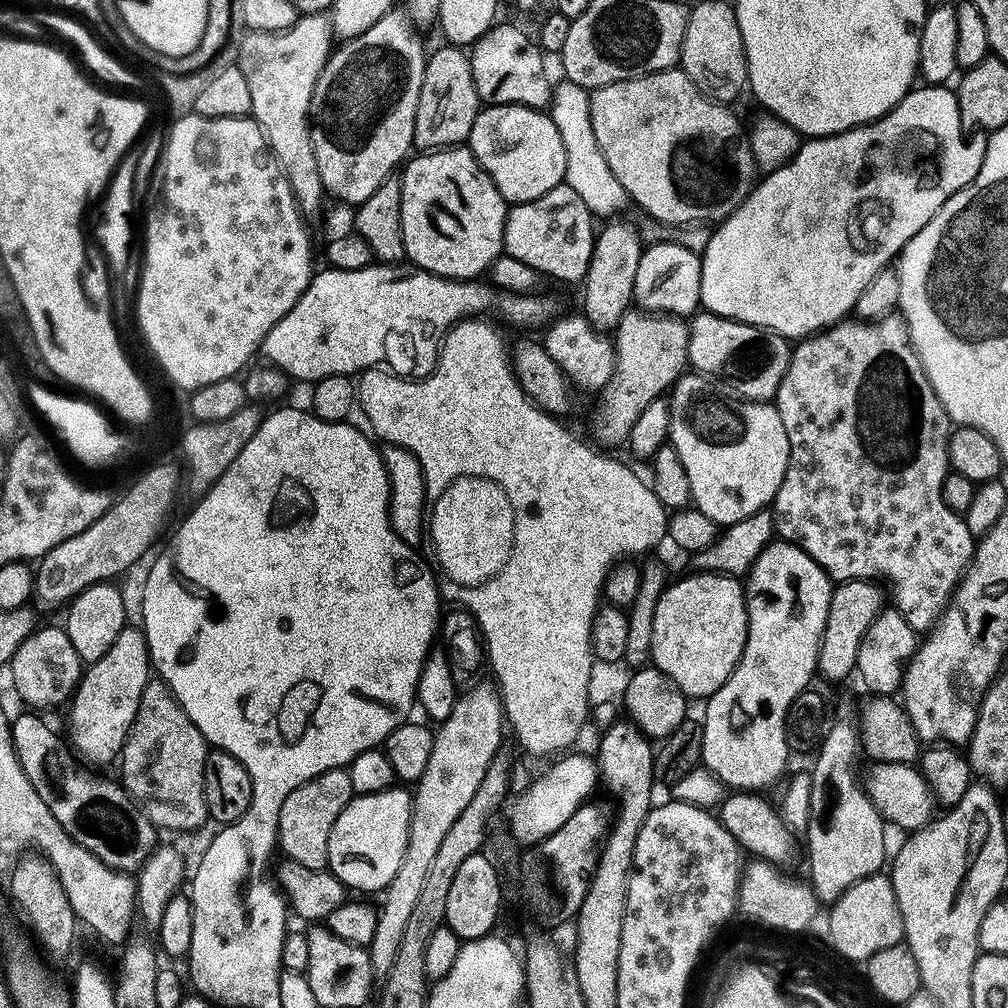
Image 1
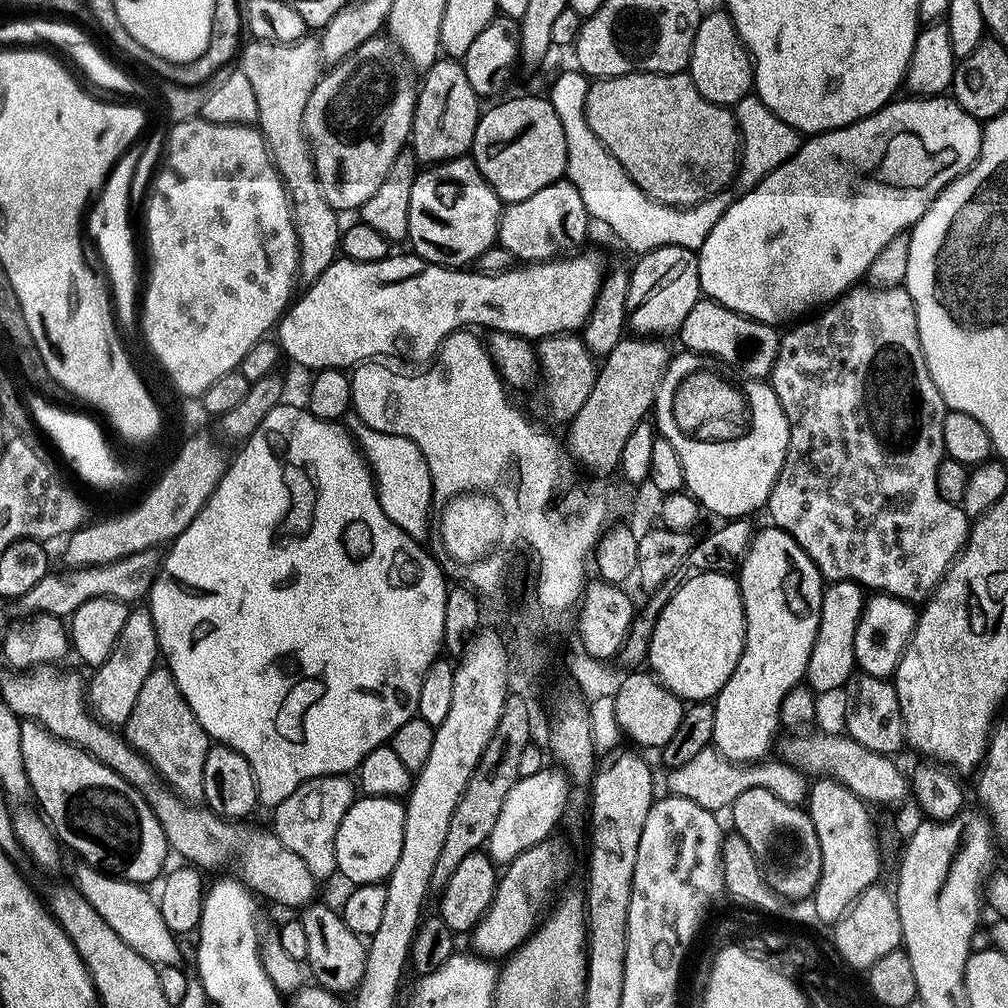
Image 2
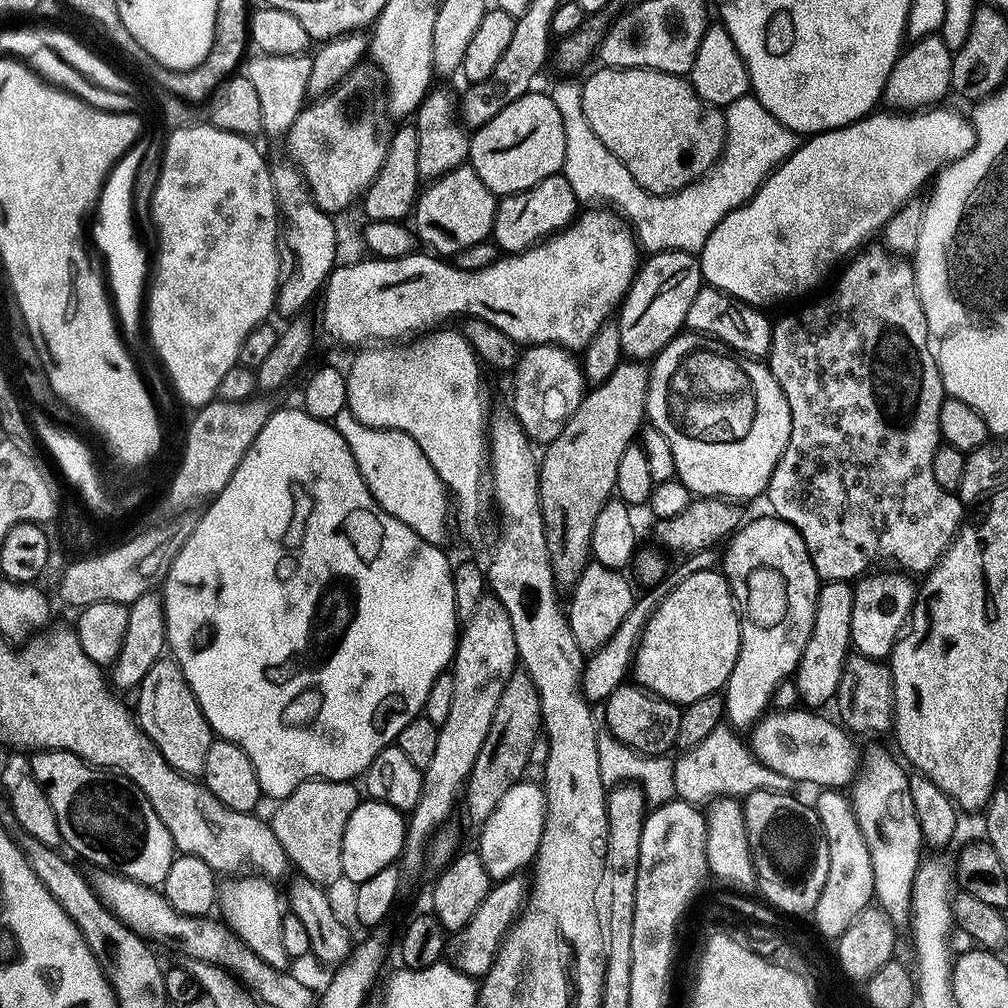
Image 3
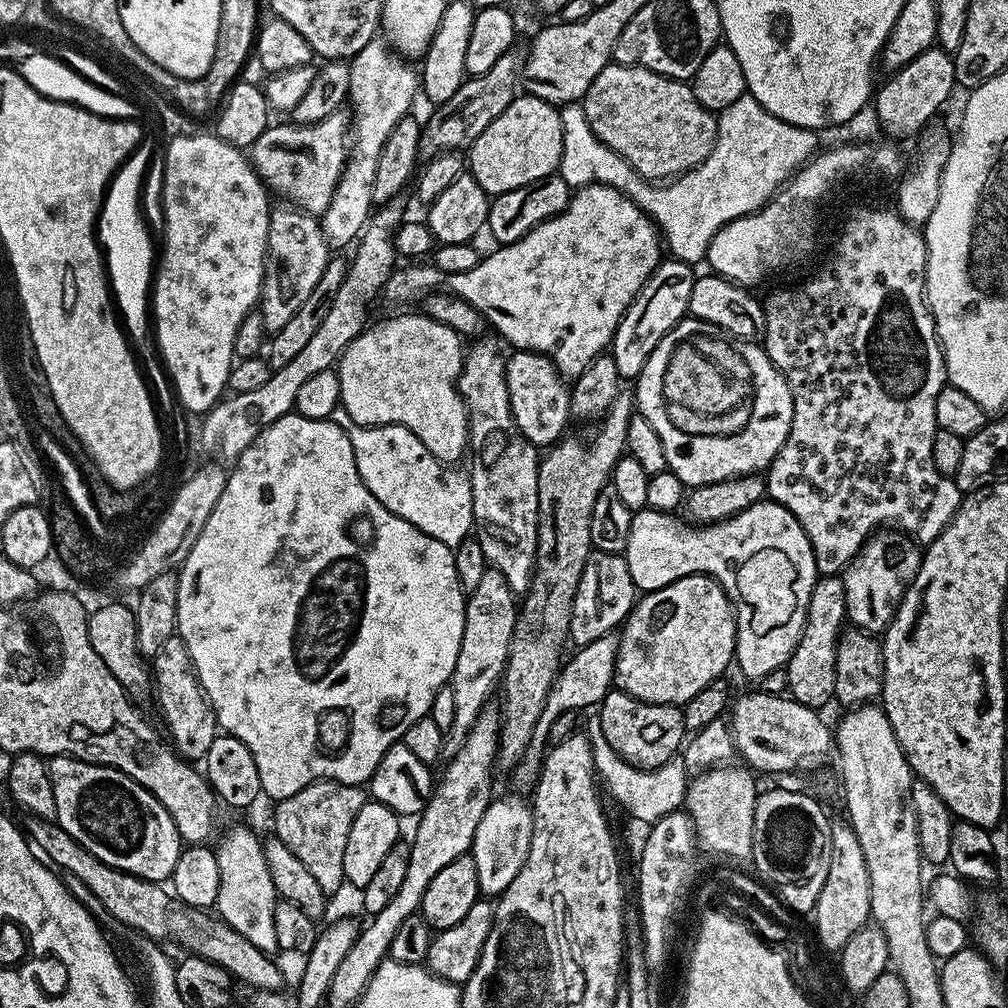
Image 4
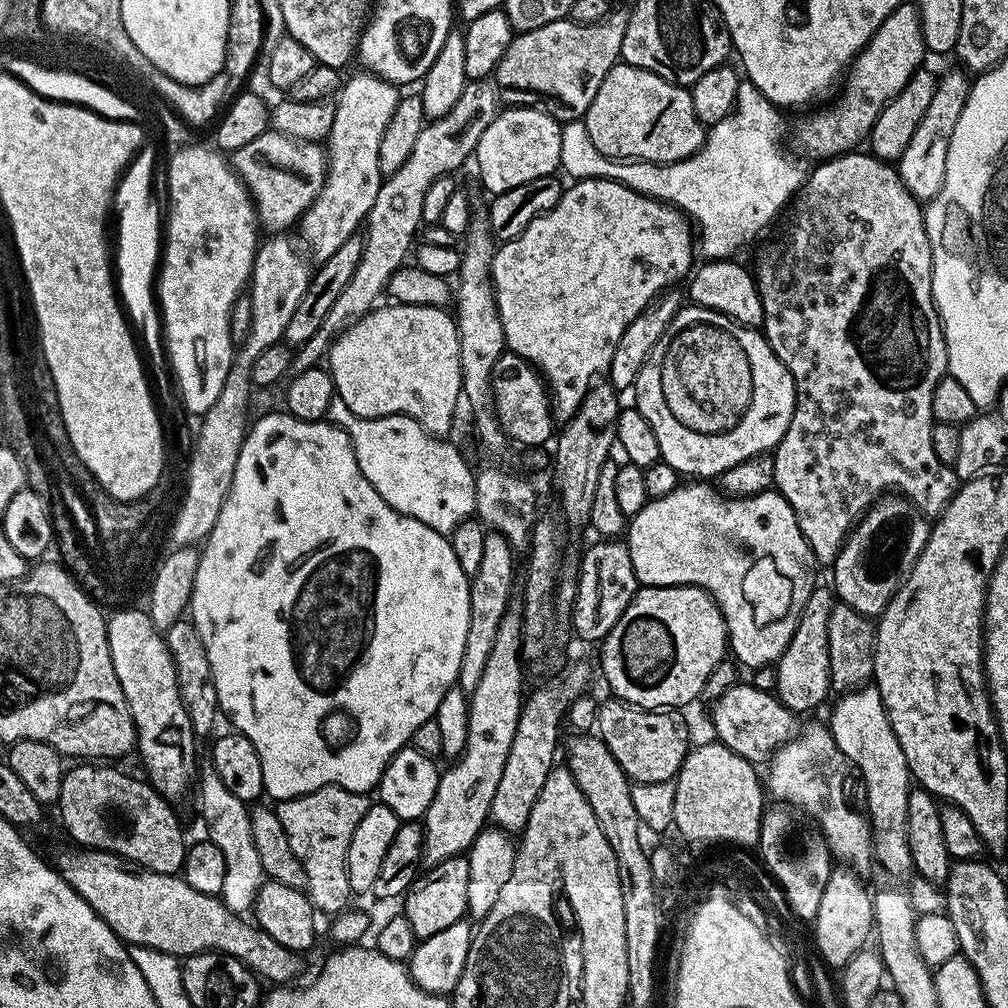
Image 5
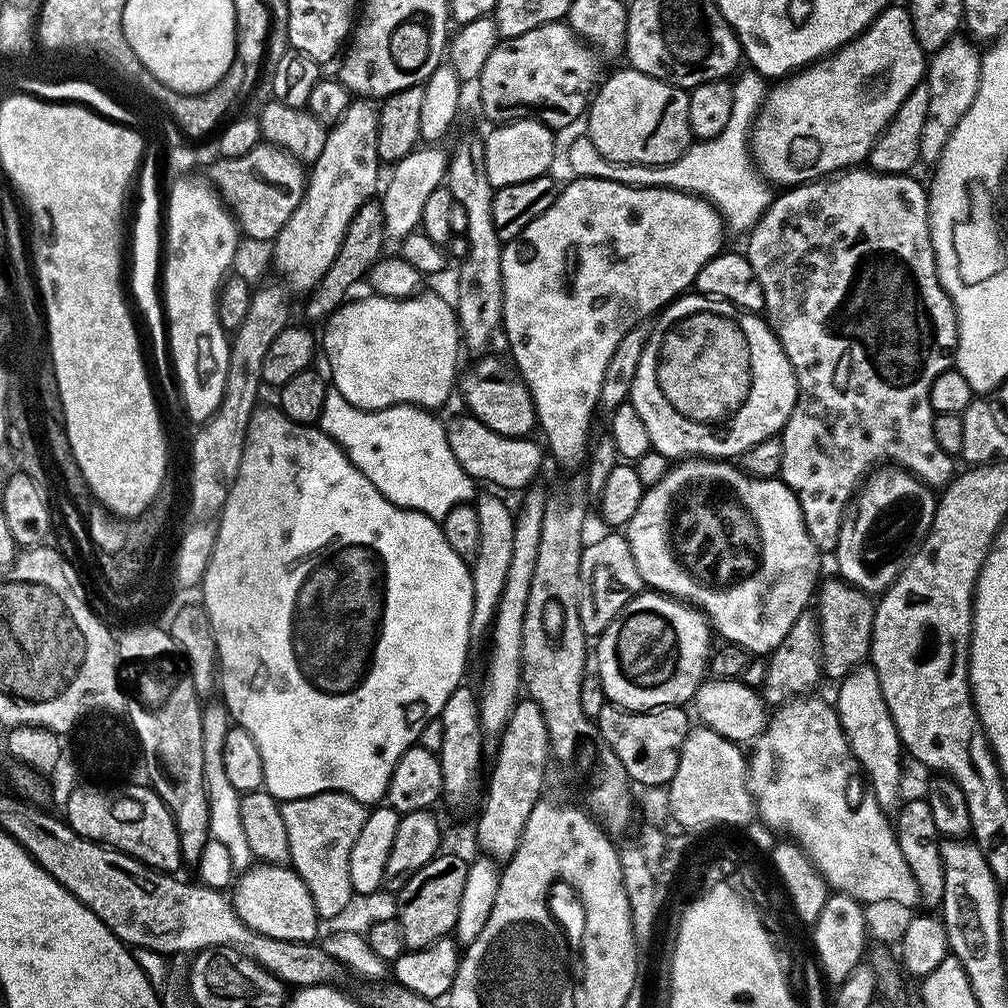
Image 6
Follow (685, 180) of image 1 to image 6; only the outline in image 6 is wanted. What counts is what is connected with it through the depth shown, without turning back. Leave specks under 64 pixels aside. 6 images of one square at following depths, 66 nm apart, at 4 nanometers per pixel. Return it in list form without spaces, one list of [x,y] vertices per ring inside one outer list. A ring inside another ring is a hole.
[[[624,66],[621,72],[614,73],[607,80],[608,77],[597,87],[586,113],[586,135],[594,142],[594,146],[598,146],[598,154],[602,154],[602,158],[610,158],[610,162],[627,164],[672,164],[682,158],[682,154],[694,140],[690,130],[688,92],[650,74],[642,74],[631,66]]]

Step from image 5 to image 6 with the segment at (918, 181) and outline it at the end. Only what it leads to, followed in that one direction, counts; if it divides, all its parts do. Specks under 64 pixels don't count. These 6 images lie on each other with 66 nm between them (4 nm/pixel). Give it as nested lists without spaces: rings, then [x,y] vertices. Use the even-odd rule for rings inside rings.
[[[957,34],[937,52],[931,53],[927,61],[926,83],[930,90],[930,110],[926,110],[926,122],[922,125],[920,135],[920,160],[928,163],[928,166],[935,166],[939,162],[950,134],[954,134],[954,126],[958,126],[962,114],[970,110],[974,94],[978,94],[982,56],[979,51],[976,53],[976,49],[977,45],[971,39]]]

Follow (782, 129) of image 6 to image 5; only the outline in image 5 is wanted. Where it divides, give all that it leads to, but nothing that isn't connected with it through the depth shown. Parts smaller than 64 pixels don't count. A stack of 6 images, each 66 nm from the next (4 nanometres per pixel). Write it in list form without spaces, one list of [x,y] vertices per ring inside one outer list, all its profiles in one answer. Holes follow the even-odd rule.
[[[901,2],[852,61],[843,81],[844,97],[833,108],[801,122],[801,142],[818,156],[816,158],[835,157],[853,151],[859,140],[869,139],[878,114],[900,93],[902,86],[910,82],[917,68],[925,63],[924,56],[926,49],[917,5]]]

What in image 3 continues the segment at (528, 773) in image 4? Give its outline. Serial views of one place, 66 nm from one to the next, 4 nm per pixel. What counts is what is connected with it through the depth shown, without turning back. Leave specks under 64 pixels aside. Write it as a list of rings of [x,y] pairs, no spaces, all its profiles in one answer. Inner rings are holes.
[[[703,548],[701,552],[694,552],[689,555],[682,564],[678,565],[665,575],[665,578],[657,585],[653,585],[642,598],[637,597],[632,604],[631,612],[626,614],[622,625],[611,636],[610,641],[603,645],[596,653],[593,653],[586,661],[584,671],[581,673],[581,693],[584,698],[592,704],[600,704],[607,700],[610,693],[623,685],[624,676],[627,677],[631,669],[631,663],[635,657],[638,643],[643,637],[644,630],[656,608],[673,590],[677,589],[690,576],[699,572],[711,572],[717,567],[718,556],[713,549]]]

